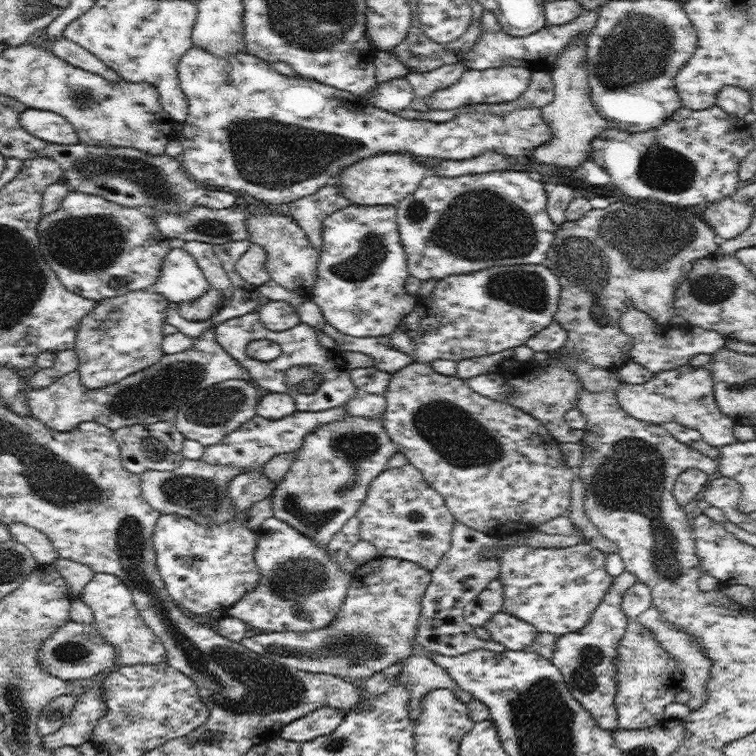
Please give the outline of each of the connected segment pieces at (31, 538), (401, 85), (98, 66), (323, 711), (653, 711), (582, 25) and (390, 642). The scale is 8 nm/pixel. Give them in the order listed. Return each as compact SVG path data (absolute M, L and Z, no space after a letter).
M14 522L10 525L9 531L12 539L24 544L37 563L52 565L54 560L58 558L58 554L48 537L36 528L26 526L22 522Z
M397 77L387 83L379 84L370 101L382 110L394 113L410 107L413 98L412 85L405 77Z
M65 37L56 38L56 42L52 46L52 52L77 68L102 76L108 82L118 82L120 80L120 75L112 68L106 67L106 64L97 56L94 56L94 53L82 48L82 46L78 46L78 44Z
M317 708L306 716L287 724L280 733L280 737L299 743L308 742L324 734L334 732L343 721L345 713L337 708Z
M630 619L629 624L626 626L626 633L625 635L620 639L619 645L618 645L618 658L616 660L617 663L617 669L618 669L618 674L616 676L617 679L617 693L615 696L615 705L617 708L617 715L618 715L618 724L617 728L620 729L628 729L628 730L634 730L634 729L644 729L648 728L651 726L654 726L656 723L658 723L660 720L664 719L664 711L665 711L665 706L667 704L670 704L672 701L675 700L677 692L683 688L682 686L682 671L681 668L677 665L677 660L674 658L669 652L666 652L664 648L662 648L662 645L656 640L655 634L650 632L648 628L644 628L644 626L640 626L638 622Z
M585 10L583 13L562 26L546 25L542 30L530 34L530 36L510 36L504 32L500 22L492 12L485 11L482 16L482 30L480 30L480 38L476 42L476 46L466 55L464 65L469 70L487 70L499 67L524 67L531 72L545 71L550 73L552 67L556 65L557 58L565 51L570 43L574 43L574 39L578 35L589 35L596 27L598 21L598 10Z
M379 556L371 562L358 565L352 572L352 580L336 620L314 632L263 632L253 637L244 637L241 643L252 652L277 660L288 668L306 672L320 672L339 676L347 680L370 678L370 675L403 662L413 654L417 639L418 619L422 612L422 599L426 587L432 580L431 571L392 556Z

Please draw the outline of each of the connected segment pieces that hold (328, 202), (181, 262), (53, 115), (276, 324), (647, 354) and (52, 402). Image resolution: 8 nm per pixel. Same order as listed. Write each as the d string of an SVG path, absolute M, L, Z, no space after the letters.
M326 185L310 196L288 203L288 212L302 227L313 247L320 251L323 248L323 220L331 212L346 208L351 203L344 196L342 187Z
M183 247L173 248L164 257L160 276L153 285L165 300L178 304L196 300L210 288L196 259Z
M27 108L19 114L20 124L32 136L55 144L80 144L80 136L63 116L56 112Z
M266 300L258 308L259 319L270 330L280 332L301 323L295 307L282 300Z
M631 306L620 319L622 332L631 338L629 355L631 360L646 367L652 374L689 364L696 354L716 354L725 347L726 338L714 330L694 325L672 326L669 323L657 325L645 312Z
M212 326L193 339L189 349L174 354L165 354L156 364L145 368L140 374L127 376L125 379L104 388L86 388L81 383L81 379L78 378L78 372L72 371L44 388L31 388L27 384L29 379L23 381L22 395L29 402L31 416L58 432L71 431L81 422L92 420L115 431L116 429L136 424L154 424L160 421L172 423L175 421L173 412L182 407L199 390L230 379L250 380L249 372L218 344L215 326Z

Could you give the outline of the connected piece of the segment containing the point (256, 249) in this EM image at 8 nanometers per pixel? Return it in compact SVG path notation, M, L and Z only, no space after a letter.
M249 244L248 250L235 264L235 269L244 281L260 288L262 284L271 280L265 267L266 255L266 251L259 244Z

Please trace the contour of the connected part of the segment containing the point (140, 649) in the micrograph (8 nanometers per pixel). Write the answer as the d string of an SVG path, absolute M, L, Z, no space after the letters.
M95 573L92 580L82 589L78 597L87 604L94 613L94 627L108 644L117 652L117 664L132 666L139 664L156 664L167 660L166 649L152 633L152 629L144 623L137 611L134 596L122 580L112 574Z

